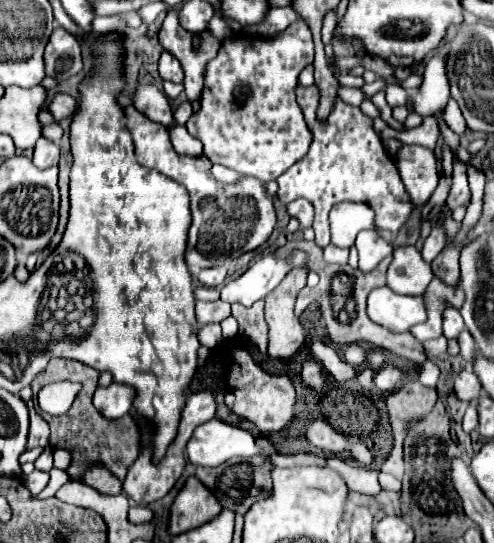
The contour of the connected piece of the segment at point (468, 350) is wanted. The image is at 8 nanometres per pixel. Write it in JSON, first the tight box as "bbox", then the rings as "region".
{"bbox":[460,331,476,359],"region":[[[464,331],[462,335],[460,335],[460,355],[466,359],[466,357],[474,357],[476,355],[476,347],[474,347],[474,339],[472,339],[472,335],[468,333],[468,331]]]}

